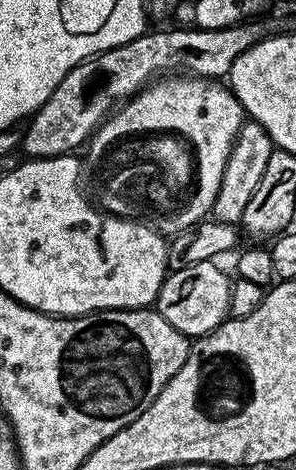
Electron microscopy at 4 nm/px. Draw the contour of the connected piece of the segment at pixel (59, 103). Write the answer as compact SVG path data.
M257 18L225 30L205 30L194 26L171 28L168 32L147 30L133 38L133 42L89 57L61 78L57 90L53 90L51 97L30 117L31 129L21 136L22 155L40 160L82 149L116 108L126 104L148 84L168 74L203 76L207 80L230 77L233 62L237 62L249 46L257 46L257 42L269 36L280 35L278 22L266 20Z

